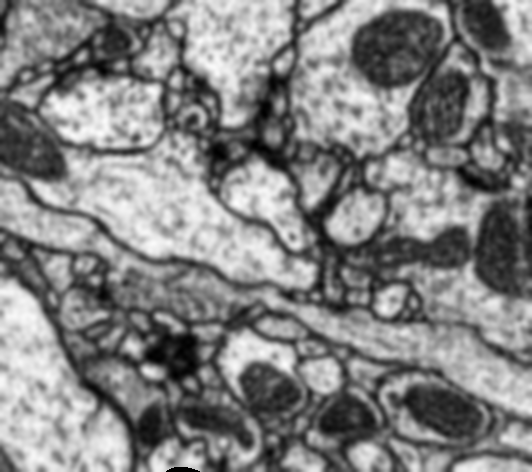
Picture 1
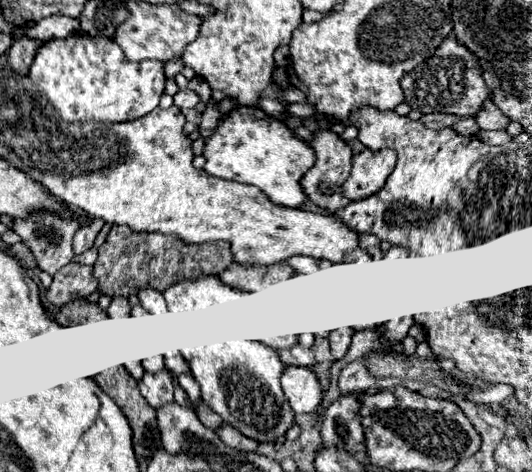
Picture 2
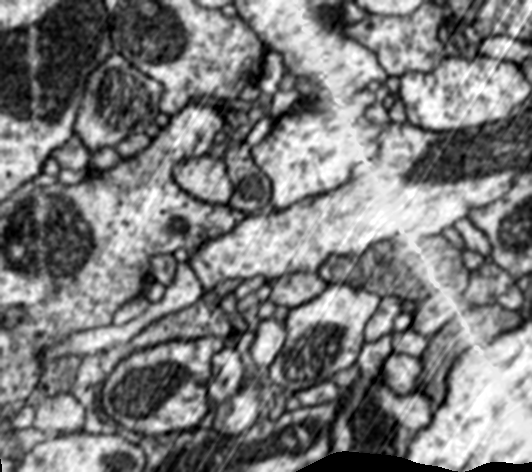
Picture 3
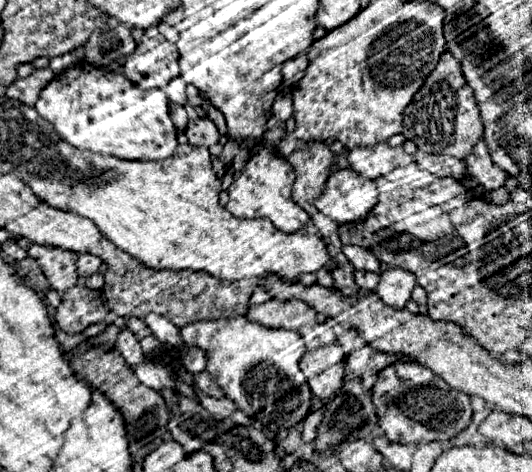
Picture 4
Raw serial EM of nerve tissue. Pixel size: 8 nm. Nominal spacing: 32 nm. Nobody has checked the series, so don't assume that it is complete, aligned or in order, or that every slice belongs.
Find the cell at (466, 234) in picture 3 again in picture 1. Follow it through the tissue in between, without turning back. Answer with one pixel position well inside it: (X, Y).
(85, 265)

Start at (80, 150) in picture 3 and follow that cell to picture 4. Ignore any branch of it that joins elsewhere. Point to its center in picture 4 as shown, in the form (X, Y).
(480, 165)

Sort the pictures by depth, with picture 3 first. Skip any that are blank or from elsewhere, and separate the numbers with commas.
3, 2, 4, 1

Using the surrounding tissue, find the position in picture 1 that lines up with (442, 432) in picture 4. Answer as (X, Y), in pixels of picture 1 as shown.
(459, 439)

